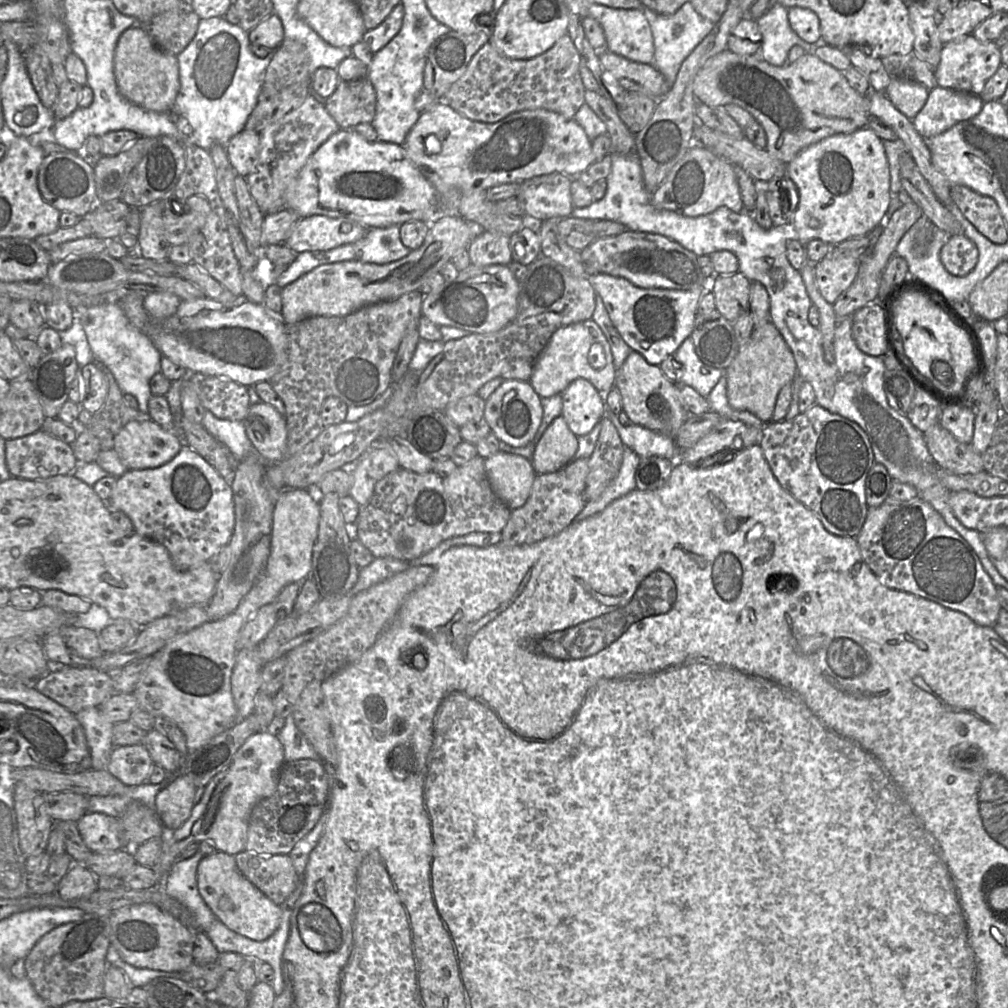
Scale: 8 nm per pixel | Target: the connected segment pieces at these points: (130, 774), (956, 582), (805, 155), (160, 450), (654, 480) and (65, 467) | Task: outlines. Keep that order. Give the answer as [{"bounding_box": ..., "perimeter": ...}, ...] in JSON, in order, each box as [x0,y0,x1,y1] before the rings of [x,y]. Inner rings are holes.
[{"bounding_box":[107,744,154,786],"perimeter":[[[142,744],[114,747],[107,771],[126,786],[148,782],[154,762]]]},{"bounding_box":[856,497,1002,628],"perimeter":[[[888,497],[881,505],[869,507],[856,540],[864,562],[883,585],[960,611],[980,626],[993,628],[997,624],[1002,607],[996,584],[969,543],[948,526],[942,515],[923,499],[917,497],[909,501],[897,501]]]},{"bounding_box":[786,127,891,246],"perimeter":[[[869,127],[849,134],[835,134],[810,145],[786,165],[786,174],[797,187],[799,196],[791,235],[804,246],[814,239],[834,246],[847,239],[868,235],[885,221],[891,199],[889,165],[882,139]]]},{"bounding_box":[113,420,183,470],"perimeter":[[[153,420],[131,421],[114,438],[113,450],[128,470],[158,468],[171,461],[181,450],[183,440],[174,432],[162,429]]]},{"bounding_box":[635,457,673,491],"perimeter":[[[663,457],[641,458],[635,474],[636,488],[652,491],[661,488],[669,479],[673,463]]]},{"bounding_box":[5,429,77,480],"perimeter":[[[40,429],[35,433],[5,442],[5,461],[11,476],[27,480],[71,474],[77,467],[72,444],[67,444]]]}]

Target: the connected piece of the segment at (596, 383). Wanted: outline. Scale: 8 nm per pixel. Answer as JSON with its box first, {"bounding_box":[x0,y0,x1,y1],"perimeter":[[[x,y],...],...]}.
{"bounding_box":[529,319,616,398],"perimeter":[[[589,319],[561,327],[553,333],[536,361],[529,382],[540,398],[562,394],[578,378],[588,380],[600,393],[606,394],[615,387],[616,373],[606,337],[598,324]]]}

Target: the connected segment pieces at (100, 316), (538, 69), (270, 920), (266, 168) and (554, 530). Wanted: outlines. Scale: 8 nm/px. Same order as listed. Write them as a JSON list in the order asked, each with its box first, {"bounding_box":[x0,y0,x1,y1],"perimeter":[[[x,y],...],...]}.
[{"bounding_box":[75,303,162,414],"perimeter":[[[106,303],[83,310],[75,310],[86,334],[94,363],[105,366],[114,376],[123,394],[134,396],[138,410],[148,414],[148,402],[152,396],[150,379],[161,372],[162,354],[142,331],[126,317],[119,303]]]},{"bounding_box":[443,34,585,123],"perimeter":[[[568,34],[542,54],[523,60],[507,58],[487,42],[472,57],[464,74],[451,85],[443,101],[463,116],[484,123],[495,123],[511,113],[533,109],[546,109],[573,119],[585,103],[580,61],[581,55]]]},{"bounding_box":[197,852,282,941],"perimeter":[[[224,852],[205,856],[197,868],[197,886],[207,906],[227,928],[254,941],[272,936],[281,923],[282,909],[238,869],[235,857]]]},{"bounding_box":[246,95,340,214],"perimeter":[[[308,95],[296,109],[268,125],[260,134],[260,153],[253,172],[246,176],[248,189],[261,211],[274,214],[284,208],[284,193],[311,155],[340,127],[323,104]]]},{"bounding_box":[501,459,588,546],"perimeter":[[[574,459],[554,473],[536,474],[526,503],[511,511],[510,518],[501,532],[501,542],[506,546],[531,545],[555,536],[574,522],[584,509],[588,459]]]}]

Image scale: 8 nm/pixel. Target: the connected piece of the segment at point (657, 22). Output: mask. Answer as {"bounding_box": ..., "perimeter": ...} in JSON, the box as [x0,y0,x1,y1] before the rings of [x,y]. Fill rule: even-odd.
{"bounding_box":[641,2,714,85],"perimeter":[[[690,2],[684,3],[671,15],[660,15],[647,7],[642,7],[641,10],[649,22],[653,36],[653,65],[665,77],[667,83],[671,85],[675,81],[683,61],[710,33],[714,23],[697,13]]]}

